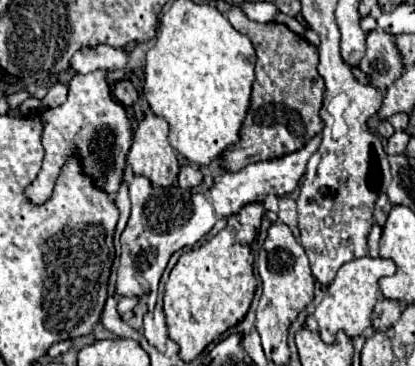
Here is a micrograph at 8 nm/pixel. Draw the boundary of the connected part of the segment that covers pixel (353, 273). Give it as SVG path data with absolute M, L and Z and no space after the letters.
M358 258L358 260L350 260L346 262L334 282L326 288L326 294L322 298L322 302L318 304L314 316L318 320L318 330L320 336L326 344L332 344L336 338L338 330L344 330L350 338L364 334L370 328L370 316L372 316L372 308L380 296L380 288L378 288L378 280L382 276L392 276L396 272L396 264L392 260L384 260L384 258Z

